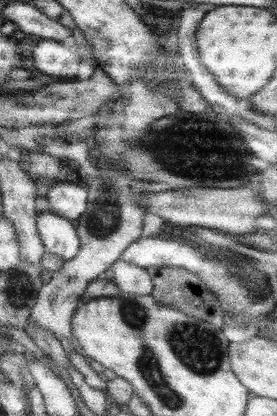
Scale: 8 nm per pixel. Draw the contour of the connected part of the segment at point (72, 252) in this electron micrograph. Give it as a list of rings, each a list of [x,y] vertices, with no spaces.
[[[46,210],[37,215],[36,227],[45,253],[53,254],[64,262],[77,255],[80,240],[73,221]]]

